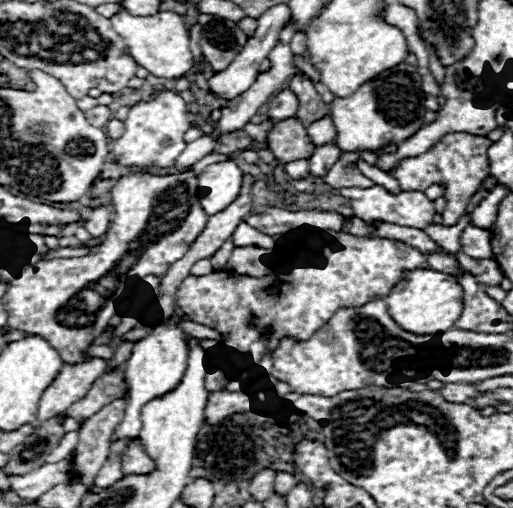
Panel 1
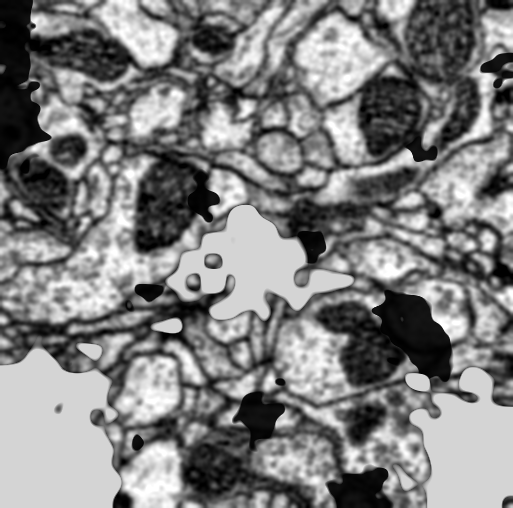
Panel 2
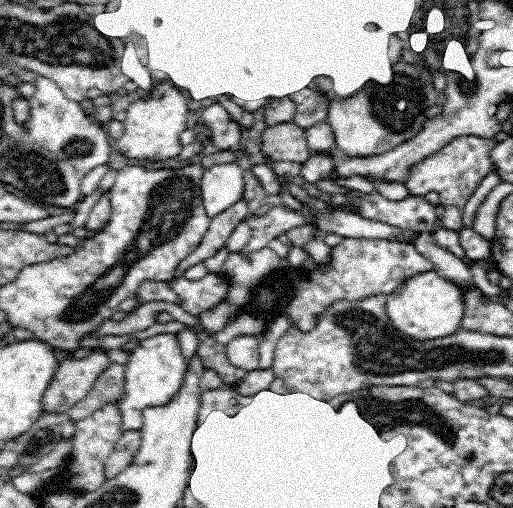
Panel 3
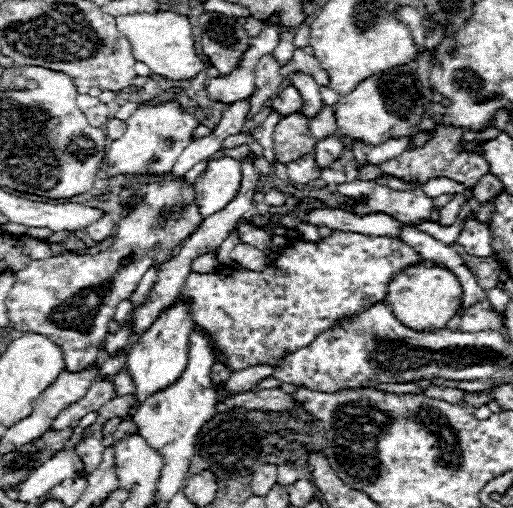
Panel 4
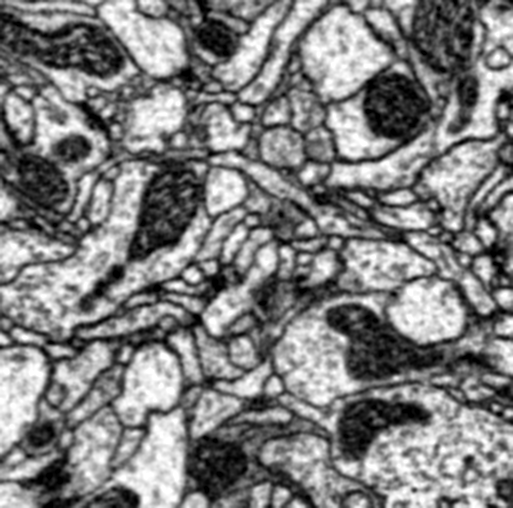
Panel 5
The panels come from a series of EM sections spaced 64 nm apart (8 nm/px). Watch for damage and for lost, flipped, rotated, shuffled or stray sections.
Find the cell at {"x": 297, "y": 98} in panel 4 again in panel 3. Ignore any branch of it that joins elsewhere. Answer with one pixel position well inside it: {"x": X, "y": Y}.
{"x": 282, "y": 109}

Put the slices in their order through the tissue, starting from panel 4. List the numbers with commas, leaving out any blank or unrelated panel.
4, 1, 3, 5, 2

